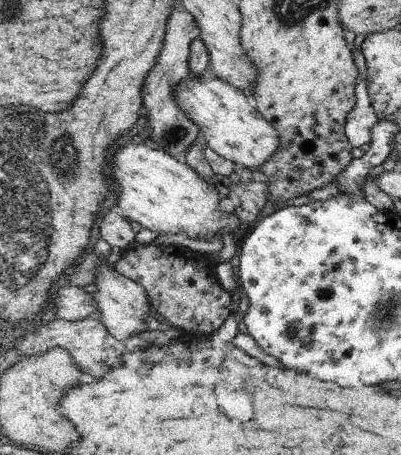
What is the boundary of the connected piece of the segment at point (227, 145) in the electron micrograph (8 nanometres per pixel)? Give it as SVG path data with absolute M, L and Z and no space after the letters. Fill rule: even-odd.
M211 74L203 77L191 76L187 82L182 82L176 89L176 101L187 113L187 116L199 125L201 135L206 140L206 146L220 154L223 158L241 164L245 170L255 170L266 164L279 150L280 136L275 127L255 108L252 99L243 91L221 81Z

